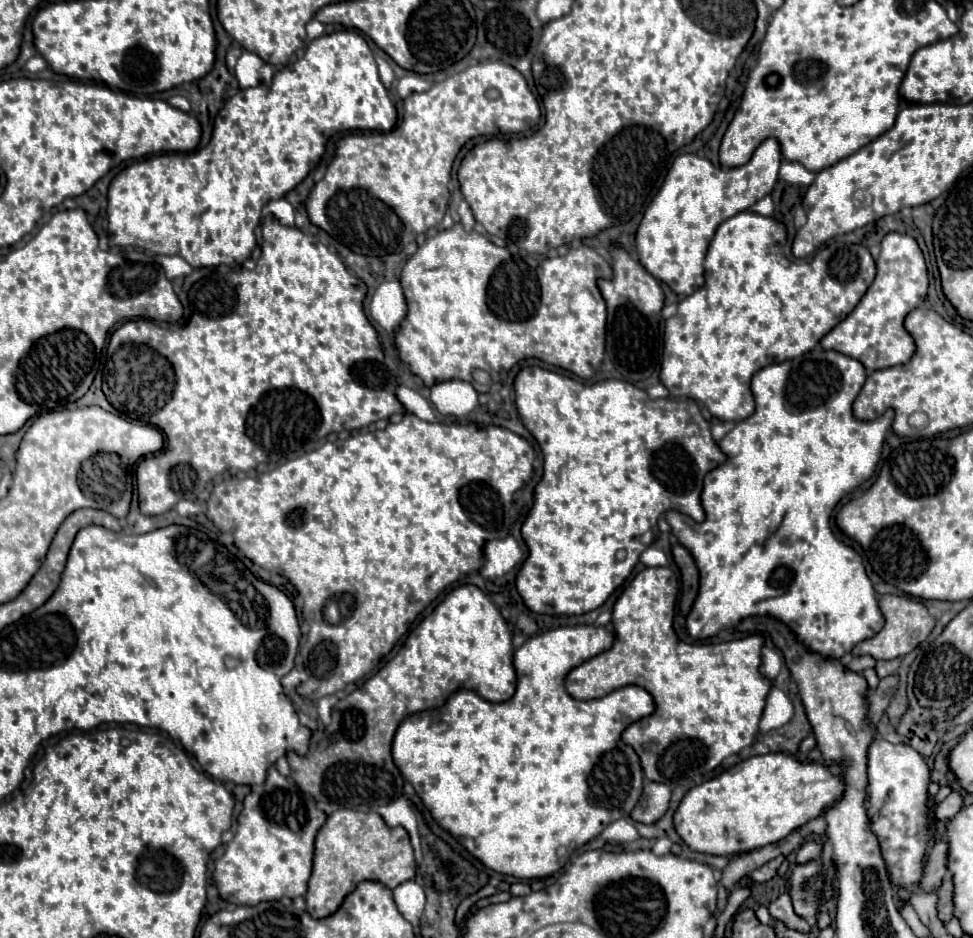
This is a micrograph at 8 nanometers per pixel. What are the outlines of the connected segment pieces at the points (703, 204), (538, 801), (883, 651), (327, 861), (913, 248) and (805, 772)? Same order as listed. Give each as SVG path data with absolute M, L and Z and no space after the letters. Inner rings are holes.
M768 138L756 148L748 164L736 168L734 182L734 170L716 168L710 160L696 154L680 154L638 226L636 250L642 266L676 294L688 296L704 286L704 256L712 234L720 222L732 218L740 210L748 210L754 202L774 190L780 162L780 144L774 138Z
M575 625L554 628L548 630L546 634L540 636L532 636L530 640L526 640L520 650L514 652L514 668L518 672L518 688L516 694L500 704L488 704L484 698L480 698L476 692L472 690L458 690L454 692L442 706L428 710L428 712L416 712L410 714L396 730L394 734L394 742L392 742L392 758L394 764L398 766L398 770L402 772L402 776L414 786L416 794L422 798L424 806L430 810L432 818L438 822L440 828L444 828L446 832L450 832L454 838L458 838L458 842L474 856L478 858L486 868L496 870L500 874L508 874L508 876L516 876L516 878L526 878L526 880L536 880L536 878L546 878L550 874L554 874L556 870L560 870L564 866L564 862L570 858L570 854L586 844L588 840L596 838L604 826L630 816L632 808L638 804L638 798L642 796L642 782L644 782L644 772L640 766L640 758L634 752L634 748L630 744L626 744L622 740L622 730L626 726L630 726L632 722L652 714L654 710L654 702L652 696L640 688L640 686L625 686L606 694L600 700L574 700L566 690L564 690L564 676L572 670L572 666L578 666L580 662L598 655L604 650L608 650L614 642L614 634L608 630L604 630L604 626L600 628L592 628L592 625Z
M884 594L880 596L880 612L884 616L884 628L860 642L854 646L852 654L854 656L872 656L874 660L892 660L892 658L902 658L906 656L908 652L912 652L920 642L924 642L928 638L928 634L932 632L934 628L934 618L928 614L926 606L922 602L916 602L916 600L910 600L908 596L896 596L896 594Z
M336 810L330 814L326 824L316 836L314 870L308 880L308 892L304 896L306 910L312 918L326 918L338 910L344 896L356 888L362 880L376 880L388 888L412 880L416 874L414 852L410 836L402 826L390 828L377 812Z
M890 232L884 236L876 270L876 278L858 306L820 340L824 350L836 350L862 362L866 372L900 366L912 358L916 346L912 336L904 330L904 318L924 302L928 290L928 270L924 256L916 240L908 234Z
M782 752L754 756L690 788L674 812L674 830L694 852L714 856L750 852L786 838L808 820L820 816L842 792L840 766L800 762Z

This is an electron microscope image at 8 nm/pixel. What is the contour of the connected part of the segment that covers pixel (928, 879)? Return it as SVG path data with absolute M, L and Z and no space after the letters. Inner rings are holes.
M938 840L924 860L922 878L920 878L920 884L918 884L918 888L922 892L936 892L940 888L942 876L946 872L946 858L948 858L946 856L946 842Z

